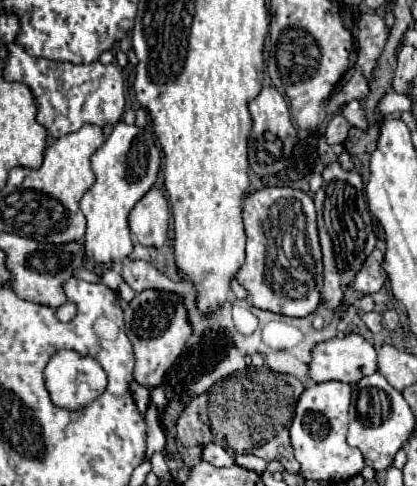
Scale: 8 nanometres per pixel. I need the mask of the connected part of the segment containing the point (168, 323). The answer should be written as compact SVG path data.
M142 290L140 294L134 296L132 302L124 304L124 322L126 322L126 336L130 338L136 354L134 380L146 388L162 384L164 374L176 362L186 340L192 334L184 298L180 298L174 292Z

